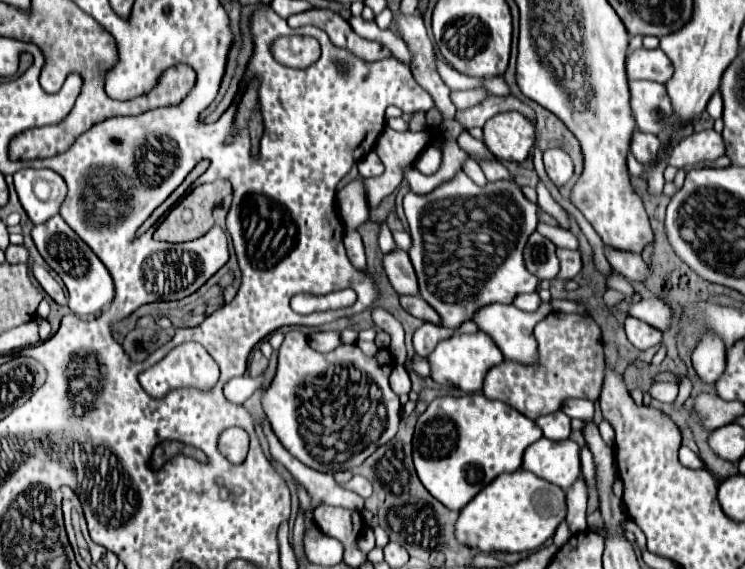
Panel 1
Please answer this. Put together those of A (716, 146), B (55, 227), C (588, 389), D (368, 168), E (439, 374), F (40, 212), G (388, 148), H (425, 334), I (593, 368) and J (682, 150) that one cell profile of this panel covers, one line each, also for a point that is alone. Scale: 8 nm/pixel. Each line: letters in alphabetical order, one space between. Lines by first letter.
A J
B
C I
D
E
F
G
H

